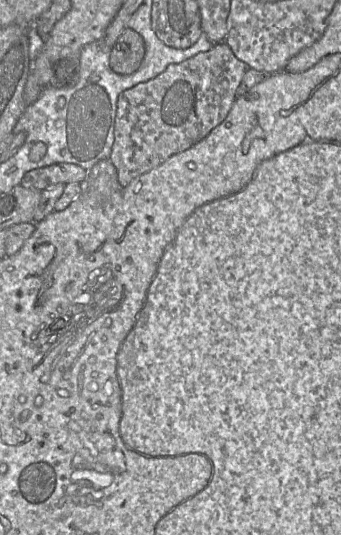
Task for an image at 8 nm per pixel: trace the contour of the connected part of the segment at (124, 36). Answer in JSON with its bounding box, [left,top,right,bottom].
[109,26,144,75]

